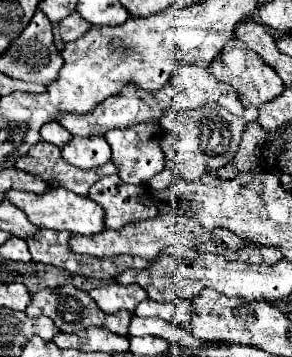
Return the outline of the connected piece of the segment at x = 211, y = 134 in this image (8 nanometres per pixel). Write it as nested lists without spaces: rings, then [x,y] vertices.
[[[206,104],[184,116],[176,116],[176,112],[166,112],[162,126],[178,136],[176,166],[178,166],[180,178],[186,182],[188,180],[194,182],[194,180],[200,180],[204,174],[226,166],[236,156],[244,128],[250,122],[256,122],[256,118],[258,118],[256,108],[246,108],[244,116],[238,118],[238,116],[232,116],[228,110],[220,108],[218,104]]]

